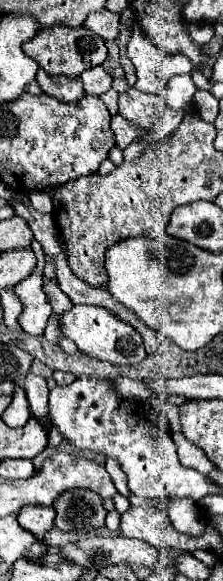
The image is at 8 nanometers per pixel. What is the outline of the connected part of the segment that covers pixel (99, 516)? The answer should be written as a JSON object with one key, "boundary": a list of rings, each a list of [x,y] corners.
{"boundary":[[[86,488],[66,490],[54,502],[56,520],[54,524],[60,530],[94,530],[104,526],[106,510],[102,498]]]}

